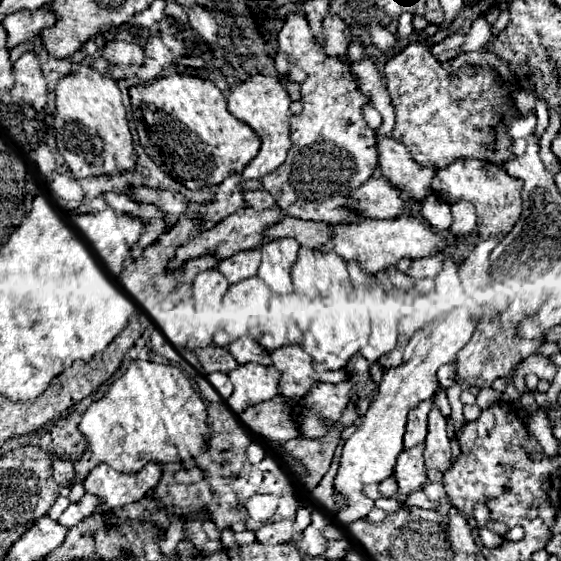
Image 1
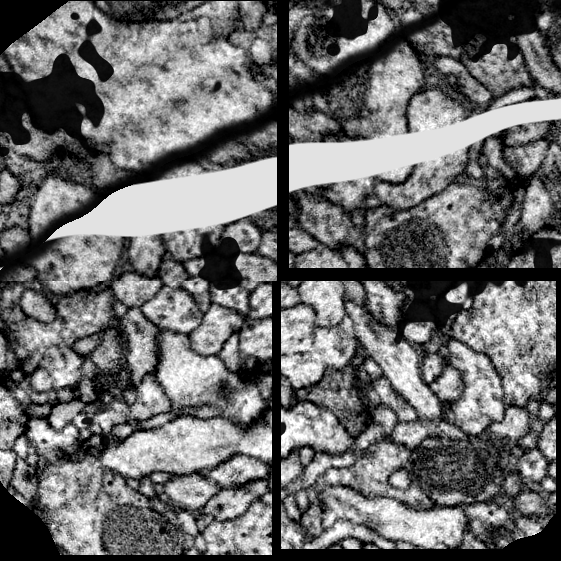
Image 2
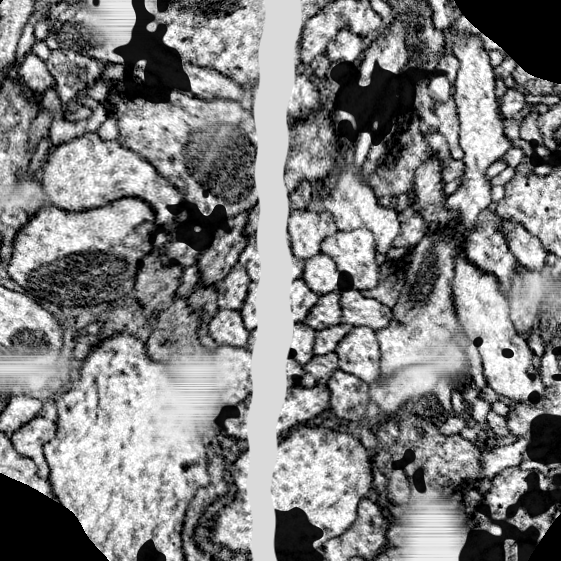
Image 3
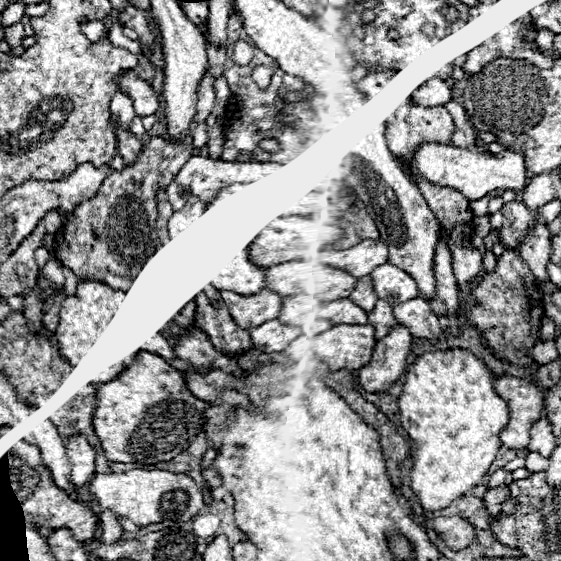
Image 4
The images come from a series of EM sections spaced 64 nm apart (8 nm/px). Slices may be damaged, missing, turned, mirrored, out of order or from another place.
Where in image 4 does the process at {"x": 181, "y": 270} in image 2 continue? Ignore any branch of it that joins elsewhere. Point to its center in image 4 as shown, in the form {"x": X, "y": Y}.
{"x": 381, "y": 316}

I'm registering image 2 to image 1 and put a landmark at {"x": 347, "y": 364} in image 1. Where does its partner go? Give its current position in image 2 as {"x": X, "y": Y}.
{"x": 252, "y": 363}

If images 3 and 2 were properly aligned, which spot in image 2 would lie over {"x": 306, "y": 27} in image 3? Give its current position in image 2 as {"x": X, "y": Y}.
{"x": 485, "y": 358}

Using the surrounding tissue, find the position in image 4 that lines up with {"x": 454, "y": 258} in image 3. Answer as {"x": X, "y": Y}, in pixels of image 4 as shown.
{"x": 384, "y": 159}

